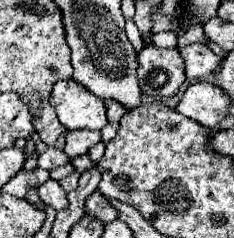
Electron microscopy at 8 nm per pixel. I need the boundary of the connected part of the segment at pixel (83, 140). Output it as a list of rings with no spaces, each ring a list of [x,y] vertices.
[[[79,129],[79,131],[67,131],[67,143],[65,143],[65,153],[73,159],[77,155],[87,153],[95,143],[101,141],[101,131],[89,131],[89,129]]]

